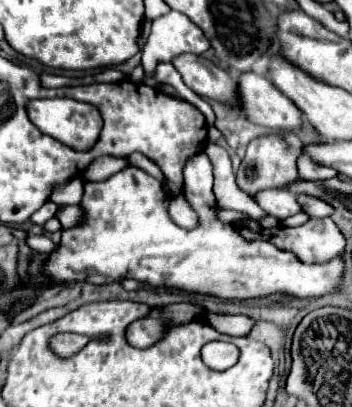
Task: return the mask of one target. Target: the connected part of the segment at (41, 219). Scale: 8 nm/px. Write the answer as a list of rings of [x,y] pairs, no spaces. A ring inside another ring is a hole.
[[[47,201],[45,207],[41,207],[41,209],[31,217],[31,221],[37,223],[37,225],[45,225],[55,213],[57,213],[57,205],[55,205],[53,201]]]

